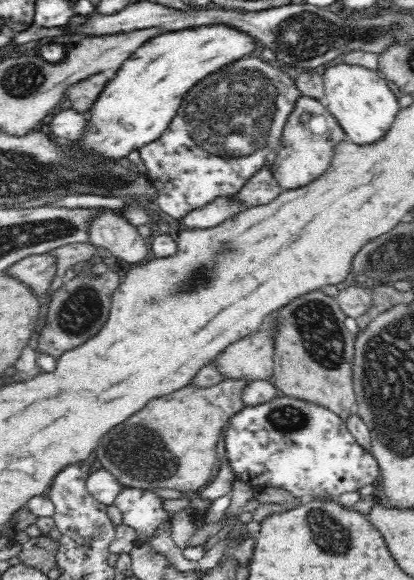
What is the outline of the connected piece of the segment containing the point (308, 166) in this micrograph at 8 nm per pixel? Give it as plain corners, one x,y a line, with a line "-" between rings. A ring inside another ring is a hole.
301,94
292,108
292,114
288,116
281,138
271,150
269,164
279,186
283,190
294,190
322,177
330,167
334,147
346,140
346,133
328,112
325,101

